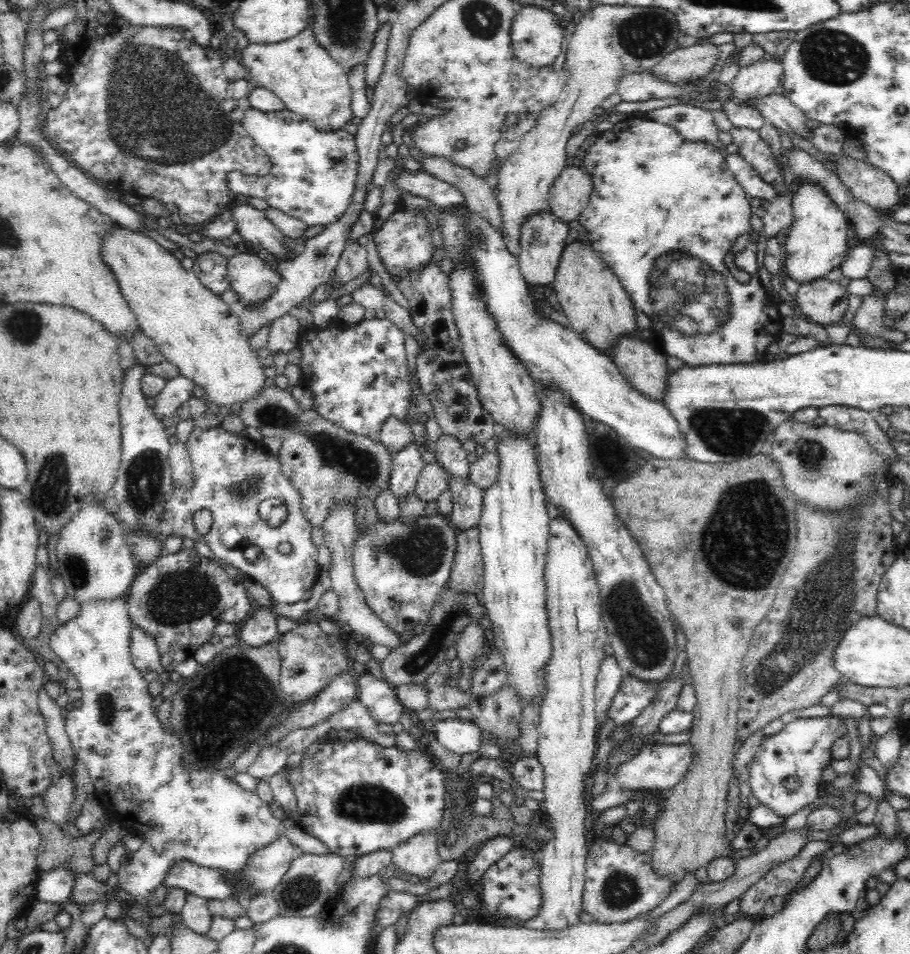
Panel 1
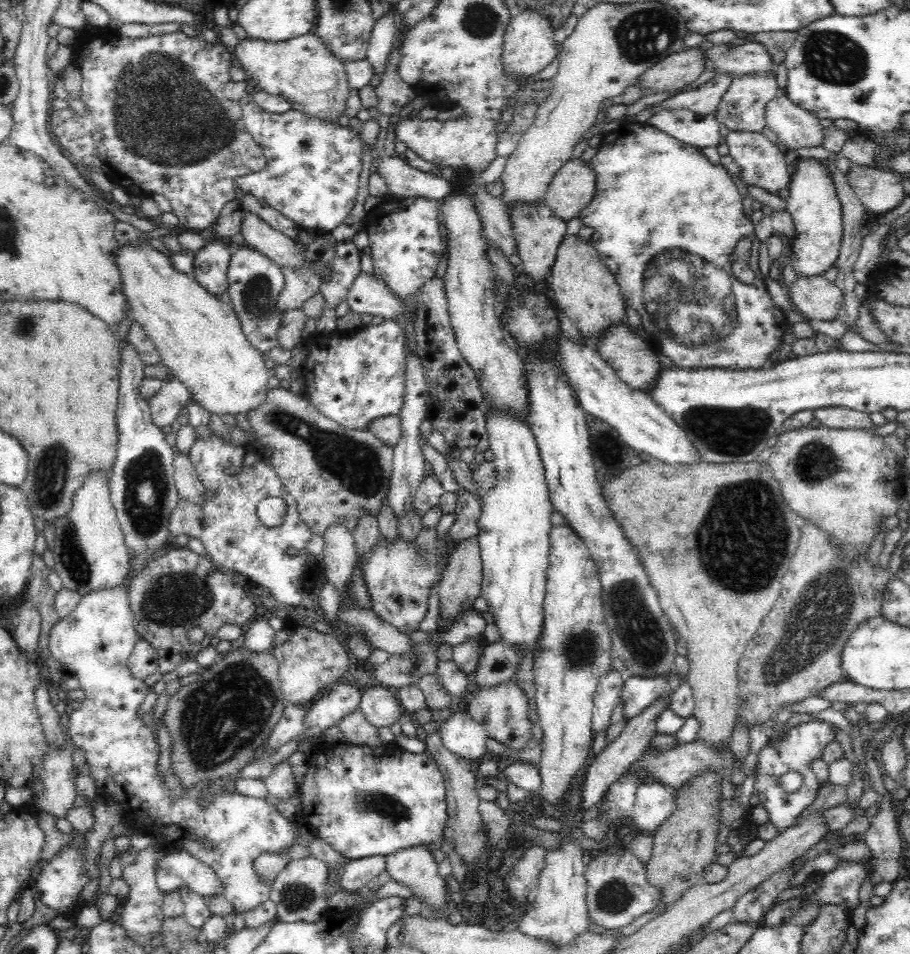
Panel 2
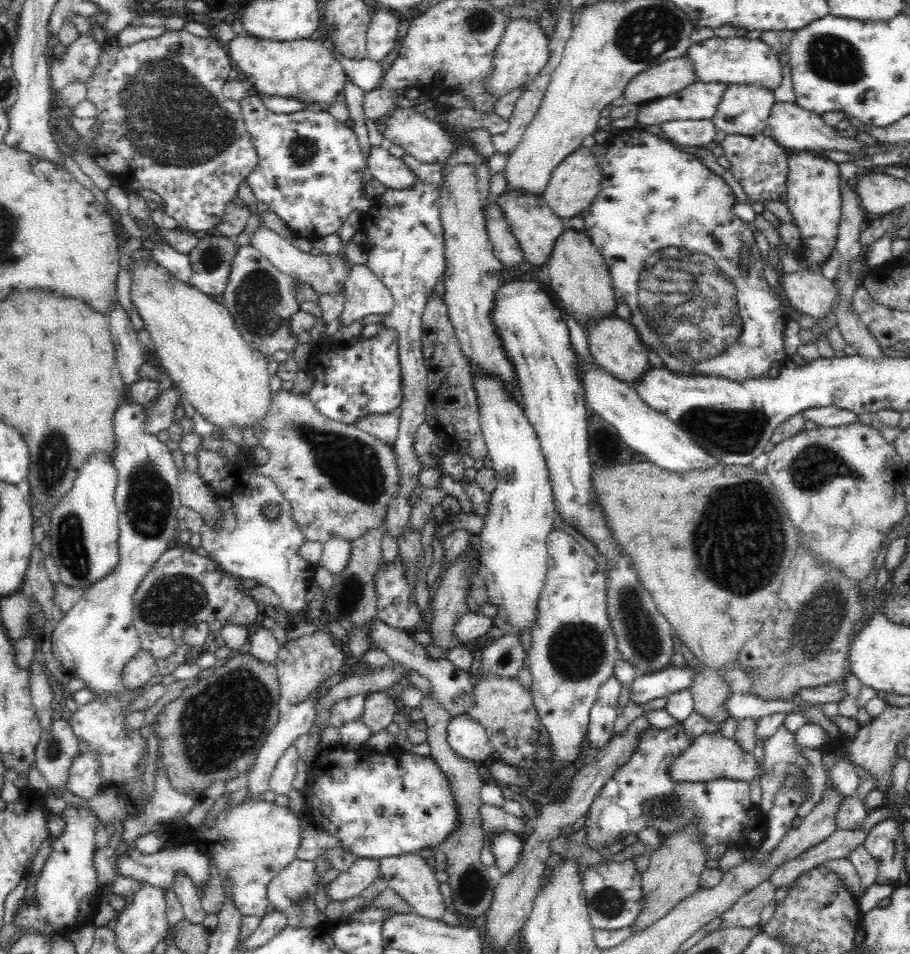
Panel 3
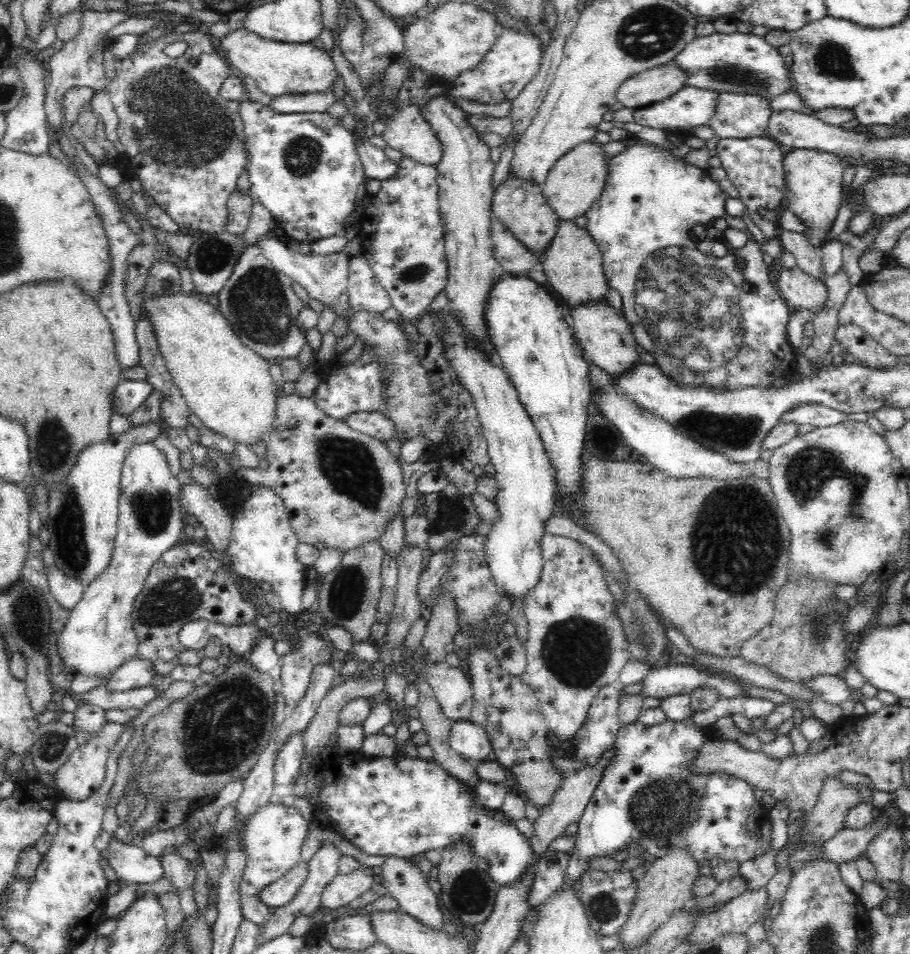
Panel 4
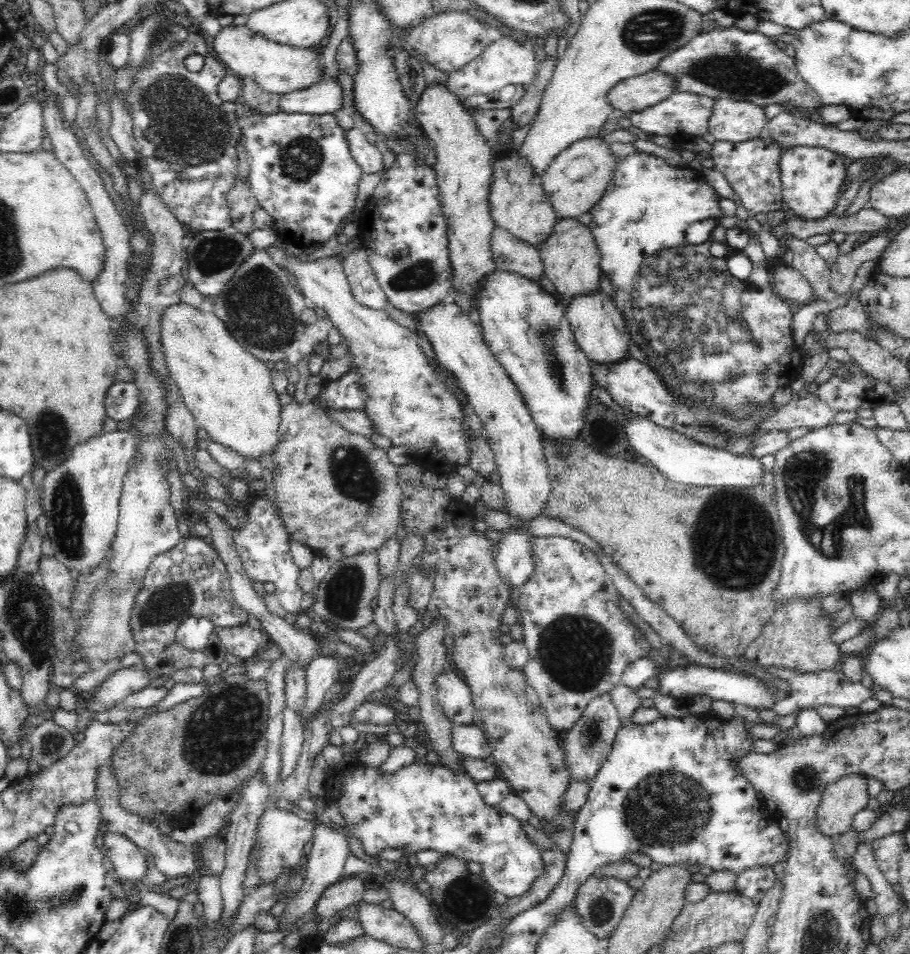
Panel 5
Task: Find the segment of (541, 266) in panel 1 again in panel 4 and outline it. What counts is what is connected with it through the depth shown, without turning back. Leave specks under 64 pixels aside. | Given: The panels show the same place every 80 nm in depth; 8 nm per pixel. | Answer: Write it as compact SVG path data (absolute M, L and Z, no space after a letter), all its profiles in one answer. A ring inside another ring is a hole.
M511 168L508 172L508 178L496 188L493 188L491 213L528 250L538 252L538 255L542 255L548 242L554 238L556 226L560 222L553 208L549 206L546 197L543 195L541 185L531 180L522 180L514 176Z

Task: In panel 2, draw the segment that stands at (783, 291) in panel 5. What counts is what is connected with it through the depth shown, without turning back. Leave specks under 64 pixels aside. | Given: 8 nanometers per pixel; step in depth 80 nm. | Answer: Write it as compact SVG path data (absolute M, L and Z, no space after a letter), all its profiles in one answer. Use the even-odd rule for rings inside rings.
M824 275L796 276L796 279L790 282L790 286L785 287L785 290L796 311L801 312L807 320L826 320L828 322L828 320L836 319L836 312L842 302L842 291L836 286L835 281L826 279Z

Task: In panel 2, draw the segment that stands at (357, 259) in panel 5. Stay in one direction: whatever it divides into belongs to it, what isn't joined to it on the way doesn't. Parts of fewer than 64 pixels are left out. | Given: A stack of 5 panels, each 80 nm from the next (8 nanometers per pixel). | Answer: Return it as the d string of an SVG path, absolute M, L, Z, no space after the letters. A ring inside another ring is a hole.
M361 270L350 284L345 301L353 313L382 316L389 321L400 311L400 302L386 284Z

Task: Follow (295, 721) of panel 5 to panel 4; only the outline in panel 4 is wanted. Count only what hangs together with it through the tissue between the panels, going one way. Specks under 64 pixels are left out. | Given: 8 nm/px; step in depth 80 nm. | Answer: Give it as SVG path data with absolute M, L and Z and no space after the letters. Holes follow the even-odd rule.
M292 732L276 754L273 768L273 782L280 786L288 786L298 775L298 768L303 758L303 733Z

